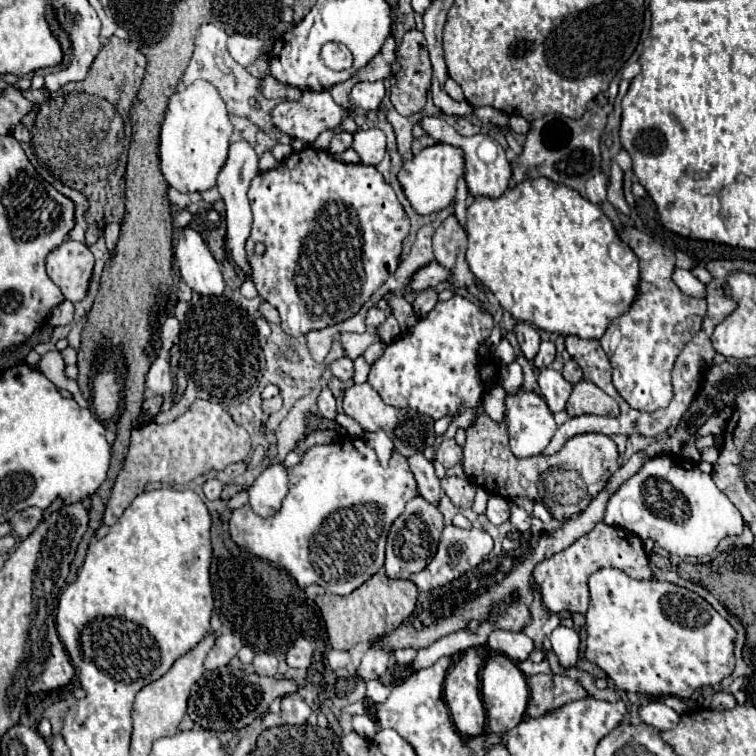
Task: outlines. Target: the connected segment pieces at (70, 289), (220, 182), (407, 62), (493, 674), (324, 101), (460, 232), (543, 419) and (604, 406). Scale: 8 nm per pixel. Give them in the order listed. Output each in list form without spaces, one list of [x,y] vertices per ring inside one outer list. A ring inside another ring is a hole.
[[[67,239],[61,249],[55,249],[47,257],[49,279],[61,289],[63,297],[71,303],[77,303],[87,295],[93,265],[95,257],[89,247],[71,239]]]
[[[239,141],[239,143],[231,143],[229,147],[229,157],[227,163],[223,165],[219,177],[217,177],[217,189],[225,201],[225,223],[227,223],[227,249],[235,261],[235,265],[239,265],[245,275],[251,275],[251,265],[247,261],[247,253],[245,253],[245,241],[249,237],[251,231],[251,207],[249,207],[249,199],[247,199],[247,189],[251,185],[251,179],[259,173],[259,157],[253,151],[253,147],[247,141]]]
[[[417,29],[407,31],[401,45],[399,45],[399,49],[397,49],[397,57],[393,61],[391,87],[389,87],[389,99],[401,115],[407,117],[407,115],[413,115],[413,113],[417,113],[425,107],[427,91],[431,87],[431,73],[433,73],[431,71],[431,61],[429,61],[429,53],[427,53],[423,33],[417,31]]]
[[[489,653],[485,657],[481,671],[481,695],[487,709],[487,731],[507,733],[509,729],[521,723],[529,701],[529,689],[523,671],[513,663],[513,659],[509,659],[503,653]]]
[[[305,91],[299,101],[281,101],[269,111],[269,119],[275,129],[295,139],[301,139],[307,145],[311,145],[317,139],[317,135],[325,129],[339,129],[339,123],[345,117],[349,117],[349,113],[333,101],[329,91]]]
[[[453,215],[445,219],[433,235],[435,261],[449,271],[451,277],[447,279],[447,283],[451,283],[453,289],[467,289],[475,283],[475,275],[469,269],[465,251],[467,251],[467,233]]]
[[[519,389],[517,393],[507,393],[505,395],[505,419],[509,425],[509,439],[511,439],[511,451],[515,457],[533,457],[539,455],[547,449],[553,433],[557,431],[553,413],[549,409],[549,405],[545,403],[545,399],[535,393],[535,391],[527,391],[527,389]]]
[[[579,381],[573,387],[573,393],[567,401],[567,413],[571,417],[595,413],[595,415],[609,415],[619,417],[619,405],[613,397],[609,397],[605,391],[601,391],[597,385],[589,381]]]

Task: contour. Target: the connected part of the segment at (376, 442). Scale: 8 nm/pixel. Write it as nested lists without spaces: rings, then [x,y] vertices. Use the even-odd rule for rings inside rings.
[[[379,429],[379,431],[373,431],[373,433],[365,433],[363,439],[369,441],[369,445],[373,445],[373,449],[375,449],[375,453],[377,453],[379,461],[385,465],[385,461],[389,461],[391,451],[393,451],[391,439],[389,439],[381,429]]]

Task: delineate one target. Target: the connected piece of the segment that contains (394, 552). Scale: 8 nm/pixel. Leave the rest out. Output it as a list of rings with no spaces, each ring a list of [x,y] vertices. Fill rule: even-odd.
[[[417,495],[413,501],[409,501],[405,513],[397,517],[397,521],[391,525],[387,537],[387,559],[385,559],[387,575],[391,579],[409,579],[409,575],[423,571],[437,551],[441,533],[443,533],[441,511],[435,505],[429,505],[421,495]]]

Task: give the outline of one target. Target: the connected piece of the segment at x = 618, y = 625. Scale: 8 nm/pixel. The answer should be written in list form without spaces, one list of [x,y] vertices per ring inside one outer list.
[[[599,569],[589,577],[591,603],[585,613],[587,619],[587,651],[585,657],[599,665],[617,689],[627,693],[643,693],[649,697],[675,695],[681,699],[703,685],[717,685],[731,675],[735,667],[733,647],[737,633],[703,597],[697,593],[667,583],[667,581],[637,581],[619,569]]]

